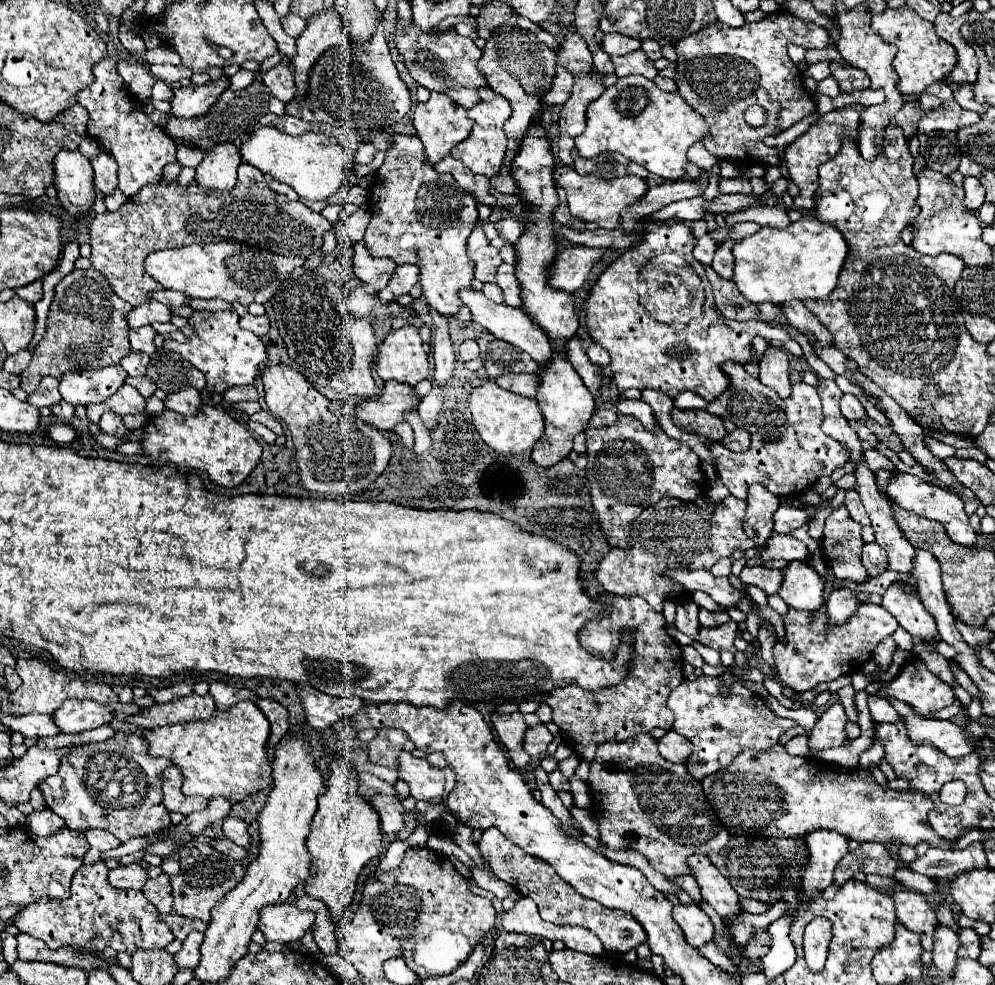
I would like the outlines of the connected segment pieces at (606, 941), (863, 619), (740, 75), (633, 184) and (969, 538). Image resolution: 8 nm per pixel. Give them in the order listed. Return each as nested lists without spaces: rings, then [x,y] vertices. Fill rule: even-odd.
[[[491,827],[483,833],[483,837],[479,841],[479,853],[481,853],[483,861],[489,865],[489,869],[495,873],[495,877],[513,885],[521,895],[531,897],[537,903],[543,921],[549,921],[553,925],[587,927],[603,941],[603,947],[607,951],[617,951],[617,953],[627,953],[645,941],[647,935],[645,935],[643,927],[629,913],[619,911],[619,909],[601,907],[601,903],[581,897],[571,885],[567,885],[555,873],[555,869],[551,865],[547,865],[539,857],[527,855],[525,851],[521,851],[521,847],[517,847],[509,839],[501,837],[501,833],[497,833],[497,829]]]
[[[861,603],[857,613],[853,613],[845,625],[833,625],[833,629],[829,629],[829,621],[821,611],[805,615],[797,609],[789,609],[789,613],[783,617],[783,623],[785,641],[775,643],[773,657],[781,683],[791,687],[795,693],[809,691],[819,683],[829,683],[841,675],[855,673],[853,669],[859,669],[861,663],[869,661],[869,655],[879,645],[879,641],[893,635],[893,631],[899,627],[887,609],[873,603]]]
[[[779,9],[759,23],[745,23],[737,29],[725,23],[711,23],[707,29],[677,41],[675,83],[679,95],[707,121],[709,133],[703,143],[717,159],[731,157],[743,167],[777,165],[777,149],[767,147],[763,139],[779,135],[817,111],[815,99],[803,87],[799,67],[787,55],[789,43],[797,43],[805,49],[825,49],[829,47],[829,33],[825,33],[821,25],[797,21],[797,17]],[[749,105],[765,107],[765,127],[753,129],[745,123],[743,113]]]
[[[559,165],[553,171],[553,179],[555,179],[555,185],[565,189],[571,215],[581,221],[587,221],[587,223],[597,223],[603,229],[617,229],[619,227],[619,211],[623,207],[633,205],[637,199],[641,199],[645,195],[645,189],[649,189],[647,183],[635,175],[615,177],[615,179],[607,181],[607,179],[599,179],[593,175],[579,175],[573,167],[567,167],[567,165]]]
[[[897,473],[897,475],[889,481],[887,493],[889,493],[889,497],[891,497],[897,505],[901,505],[903,509],[915,511],[915,513],[921,515],[921,517],[939,521],[939,523],[945,527],[945,531],[947,531],[947,535],[949,535],[951,541],[955,541],[955,543],[959,543],[959,545],[965,545],[965,547],[977,547],[977,533],[975,533],[975,529],[973,529],[971,523],[969,523],[969,517],[967,517],[967,513],[965,513],[965,509],[963,509],[963,501],[959,499],[959,495],[955,495],[955,493],[951,493],[951,491],[943,491],[943,489],[939,489],[939,487],[935,487],[935,485],[925,483],[925,481],[919,479],[919,477],[903,475],[903,473]]]

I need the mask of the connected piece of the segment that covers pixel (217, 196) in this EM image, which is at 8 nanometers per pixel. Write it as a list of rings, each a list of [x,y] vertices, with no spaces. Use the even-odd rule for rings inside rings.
[[[241,163],[237,185],[225,193],[209,193],[209,189],[201,189],[195,179],[189,187],[181,187],[177,181],[165,181],[161,177],[129,197],[115,213],[93,215],[89,227],[91,267],[107,277],[111,289],[121,299],[131,305],[141,305],[149,299],[149,291],[163,289],[143,269],[143,261],[151,251],[191,243],[235,241],[277,255],[309,257],[321,247],[321,237],[327,229],[331,229],[331,223],[321,213],[311,211],[301,201],[291,201],[271,191],[257,169]]]

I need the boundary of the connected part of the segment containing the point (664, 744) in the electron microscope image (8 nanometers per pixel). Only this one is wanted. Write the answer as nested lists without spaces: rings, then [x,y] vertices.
[[[667,731],[661,739],[657,739],[659,745],[659,753],[661,757],[665,757],[671,763],[683,763],[685,757],[691,751],[691,743],[685,741],[679,733],[675,731]]]

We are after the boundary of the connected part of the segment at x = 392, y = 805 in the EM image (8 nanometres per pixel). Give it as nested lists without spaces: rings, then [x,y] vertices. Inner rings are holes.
[[[359,773],[359,795],[365,795],[365,801],[369,801],[373,805],[373,809],[377,809],[379,821],[381,821],[381,831],[383,833],[397,833],[397,829],[403,829],[403,805],[401,801],[395,797],[395,789],[371,775],[371,773]]]

